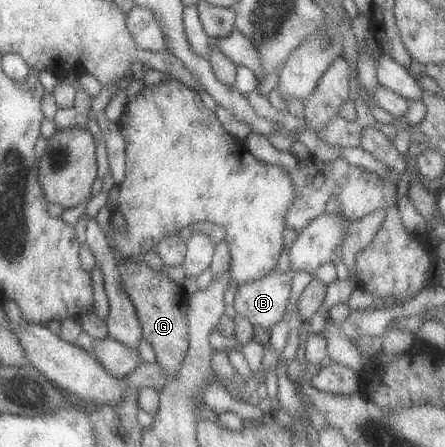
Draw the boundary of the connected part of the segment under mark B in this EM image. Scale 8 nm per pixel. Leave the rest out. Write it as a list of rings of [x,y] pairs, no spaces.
[[[270,270],[262,278],[240,284],[234,293],[235,314],[245,317],[253,327],[262,327],[266,333],[284,315],[291,274],[289,271]]]

